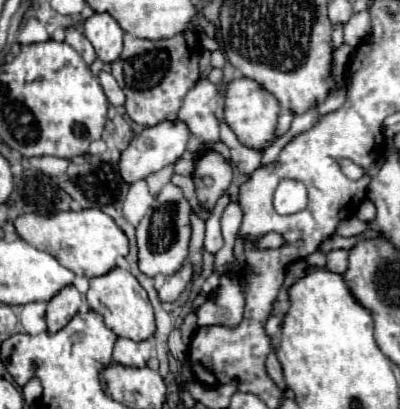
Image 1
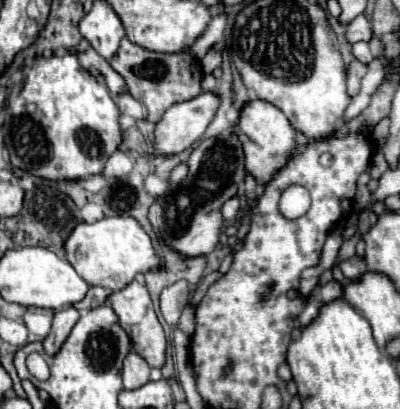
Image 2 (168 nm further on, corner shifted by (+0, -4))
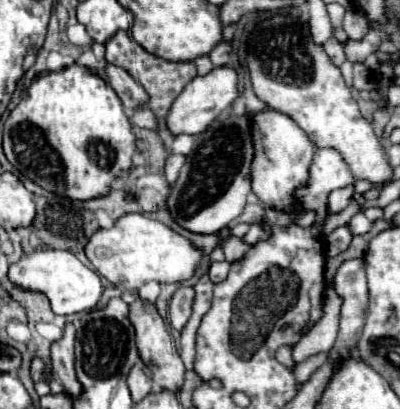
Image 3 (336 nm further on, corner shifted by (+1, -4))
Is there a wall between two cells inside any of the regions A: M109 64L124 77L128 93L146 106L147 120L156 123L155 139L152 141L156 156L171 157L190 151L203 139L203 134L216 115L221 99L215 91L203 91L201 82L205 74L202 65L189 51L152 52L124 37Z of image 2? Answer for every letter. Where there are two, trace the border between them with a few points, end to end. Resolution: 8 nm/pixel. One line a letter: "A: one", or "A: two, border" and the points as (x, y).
A: two, border (203, 91), (189, 99), (174, 103), (157, 123)

